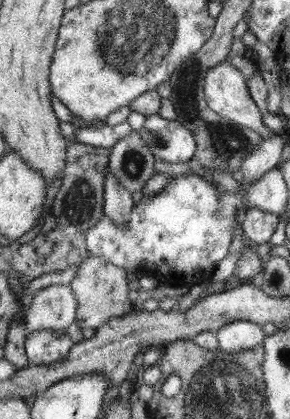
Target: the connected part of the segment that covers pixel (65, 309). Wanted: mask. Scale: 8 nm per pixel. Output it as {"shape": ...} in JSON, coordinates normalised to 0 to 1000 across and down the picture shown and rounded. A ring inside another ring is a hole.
{"shape":[[[186,678],[117,699],[83,749],[93,792],[228,788],[259,768],[266,716],[238,678]]]}

